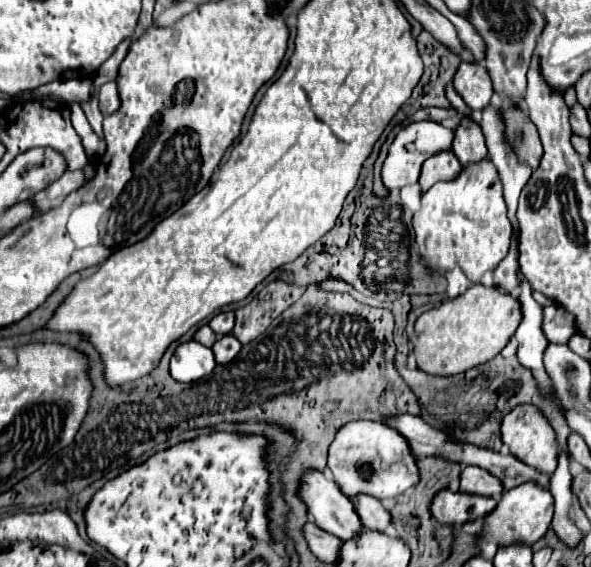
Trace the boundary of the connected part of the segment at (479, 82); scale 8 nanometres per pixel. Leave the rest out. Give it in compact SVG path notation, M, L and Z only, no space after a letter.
M462 62L454 74L454 88L474 112L484 110L494 96L492 80L482 64Z

